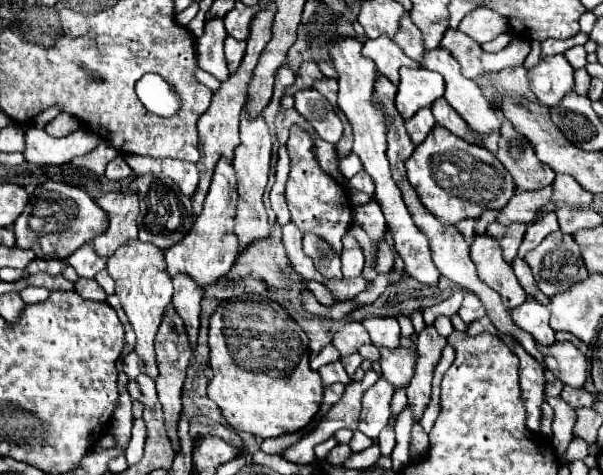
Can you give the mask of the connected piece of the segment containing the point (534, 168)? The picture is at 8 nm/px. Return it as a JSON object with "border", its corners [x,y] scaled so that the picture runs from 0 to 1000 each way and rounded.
{"border":[[[834,251],[831,259],[824,335],[844,356],[857,394],[867,402],[907,394],[920,377],[917,356],[891,335],[884,305],[877,305],[877,293],[864,284],[844,251]]]}

